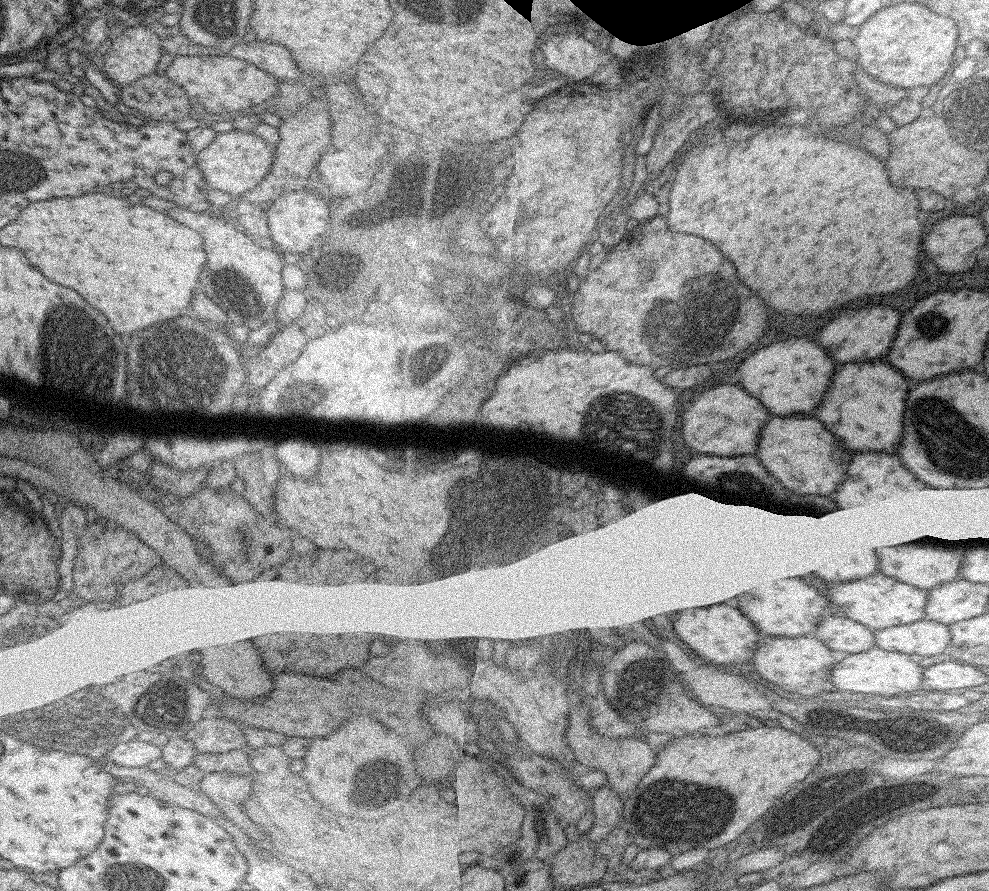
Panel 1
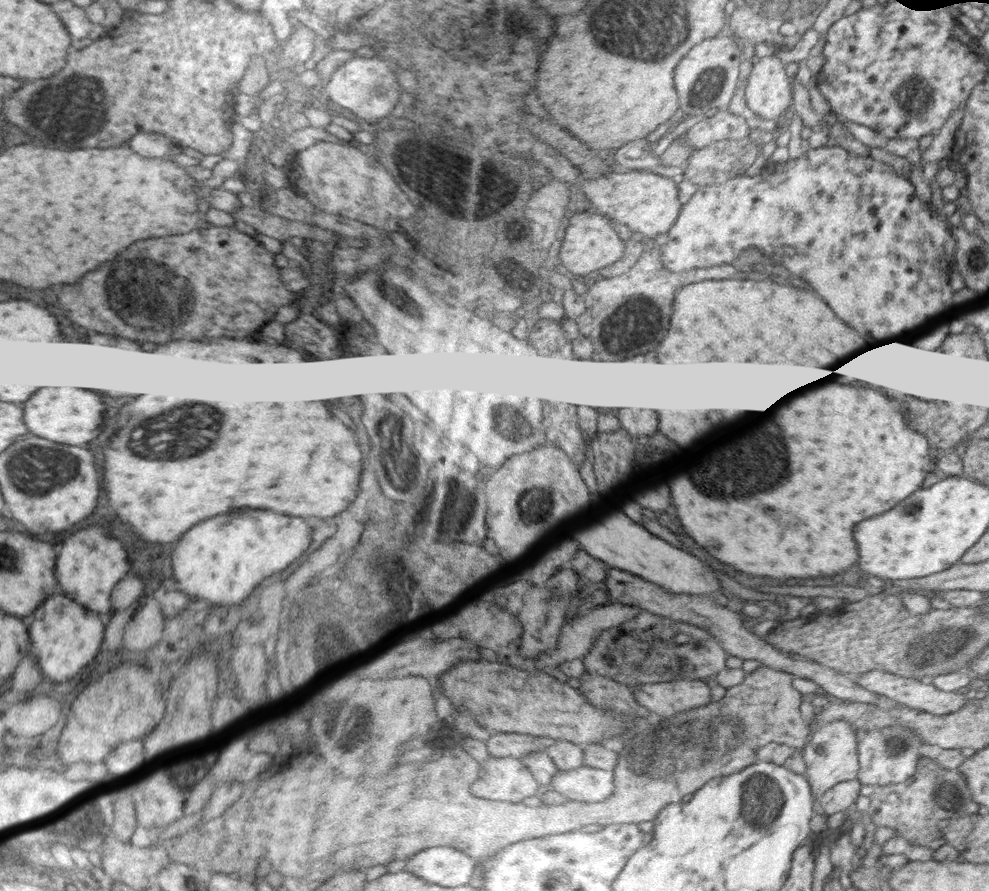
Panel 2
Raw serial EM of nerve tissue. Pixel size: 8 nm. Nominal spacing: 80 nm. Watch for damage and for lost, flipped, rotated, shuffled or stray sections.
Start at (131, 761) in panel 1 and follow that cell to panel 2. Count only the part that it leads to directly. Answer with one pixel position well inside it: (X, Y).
(588, 786)

